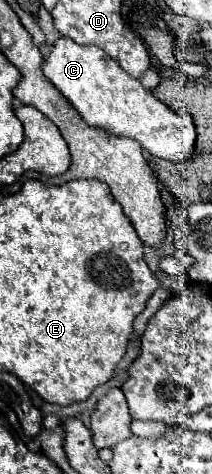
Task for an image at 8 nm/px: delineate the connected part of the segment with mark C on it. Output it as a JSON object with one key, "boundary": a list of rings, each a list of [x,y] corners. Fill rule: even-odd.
{"boundary":[[[59,37],[43,61],[43,73],[75,105],[87,125],[99,127],[109,135],[131,137],[151,155],[161,159],[187,161],[193,155],[193,117],[189,113],[177,115],[173,109],[153,97],[151,91],[145,91],[139,79],[133,79],[127,71],[121,71],[121,67],[95,45],[79,45],[69,37]]]}

